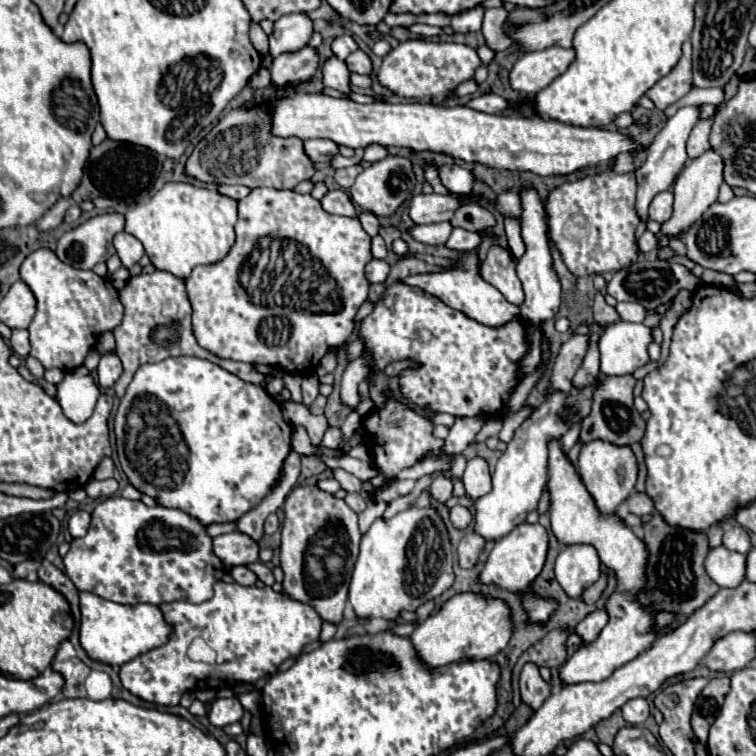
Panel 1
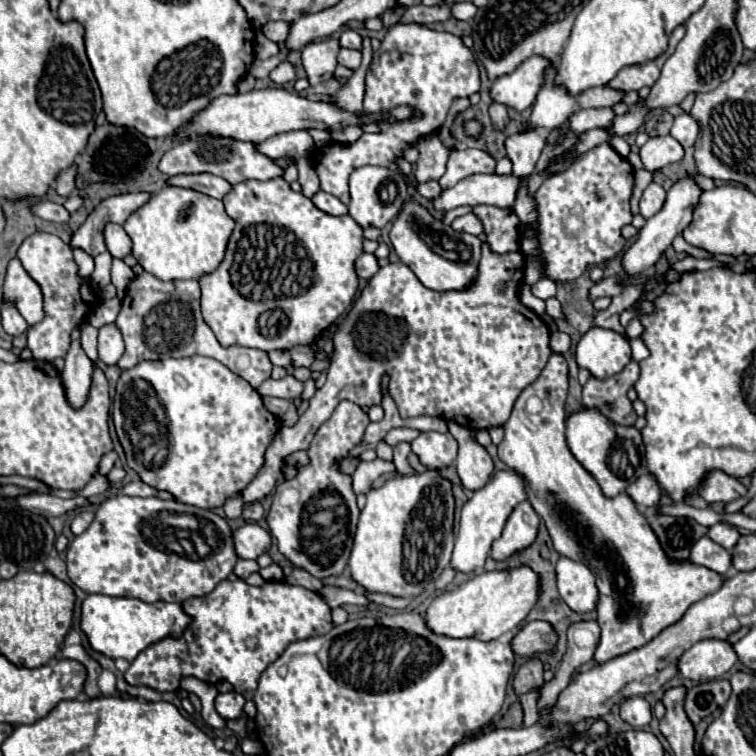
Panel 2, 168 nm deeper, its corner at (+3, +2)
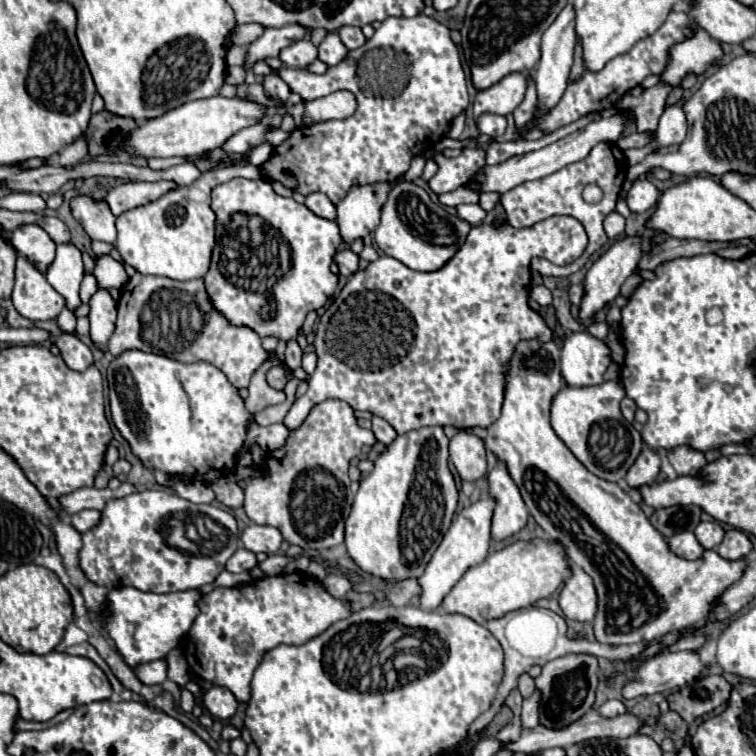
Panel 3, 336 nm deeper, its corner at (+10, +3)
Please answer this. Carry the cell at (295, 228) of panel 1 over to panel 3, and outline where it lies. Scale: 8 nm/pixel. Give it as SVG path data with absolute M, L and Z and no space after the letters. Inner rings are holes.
M235 177L211 191L211 209L217 215L215 221L215 249L211 269L205 275L209 297L233 325L247 325L261 337L275 335L283 341L295 339L297 329L303 325L305 315L325 305L335 293L339 277L331 273L333 255L341 245L339 227L335 221L317 217L305 205L295 199L281 197L273 191L265 179L249 181Z

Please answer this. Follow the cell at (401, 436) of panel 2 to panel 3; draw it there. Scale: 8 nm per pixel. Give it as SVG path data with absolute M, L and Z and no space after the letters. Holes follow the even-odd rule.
M329 399L321 405L315 405L309 411L305 421L289 431L287 443L281 449L271 451L273 455L267 461L267 471L261 477L251 477L245 487L245 513L257 525L271 525L277 527L285 541L293 545L301 545L303 549L329 549L331 545L343 543L345 521L351 511L353 493L349 489L351 481L347 475L349 461L361 453L363 445L373 445L375 435L371 429L363 429L357 425L355 413L349 403Z

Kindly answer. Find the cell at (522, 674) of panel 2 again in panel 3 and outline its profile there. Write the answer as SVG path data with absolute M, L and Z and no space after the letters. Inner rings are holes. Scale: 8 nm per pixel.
M525 673L525 675L521 675L521 677L519 677L519 687L517 687L517 689L521 691L523 699L527 699L527 697L531 697L531 695L533 695L533 691L535 691L535 683L533 683L533 679Z

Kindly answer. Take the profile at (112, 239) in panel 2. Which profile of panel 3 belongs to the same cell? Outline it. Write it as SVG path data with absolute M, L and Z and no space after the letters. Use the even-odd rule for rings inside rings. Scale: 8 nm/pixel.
M77 195L77 197L81 199L69 201L75 221L81 223L81 227L91 239L115 243L115 237L117 237L115 217L109 205L105 205L105 199L93 199L89 195Z

